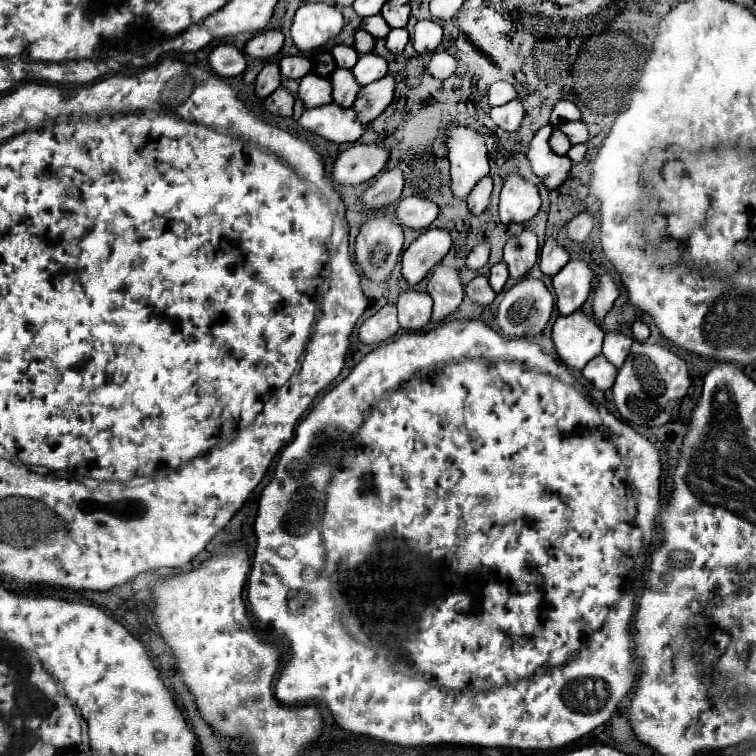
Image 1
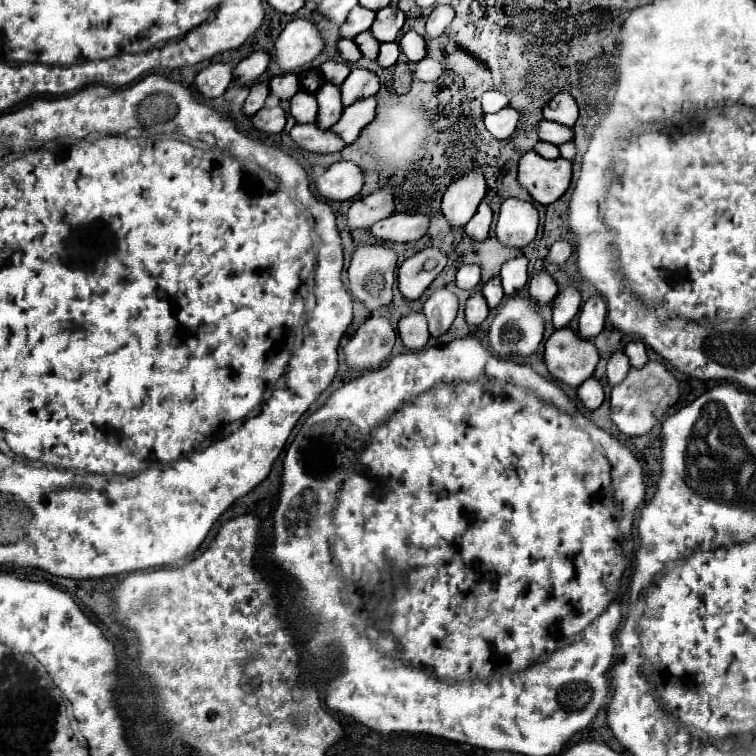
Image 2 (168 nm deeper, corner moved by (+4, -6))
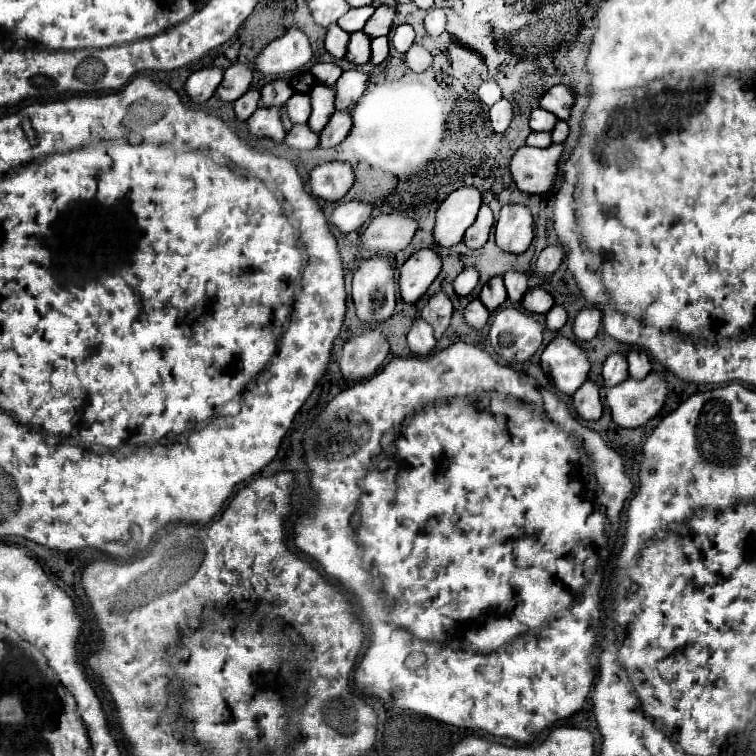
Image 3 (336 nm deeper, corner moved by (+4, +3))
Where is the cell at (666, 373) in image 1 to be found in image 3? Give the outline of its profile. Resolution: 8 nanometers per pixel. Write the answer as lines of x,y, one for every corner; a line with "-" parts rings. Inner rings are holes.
650,372
644,380
626,378
624,382
608,388
606,402
612,420
622,428
638,428
652,420
668,396
666,376

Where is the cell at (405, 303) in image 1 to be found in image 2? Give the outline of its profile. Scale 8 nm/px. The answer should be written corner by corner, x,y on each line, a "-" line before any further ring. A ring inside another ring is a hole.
412,313
408,317
402,317
398,323
398,333
400,333
400,339
406,349
410,349
410,351
424,349
430,339
424,313

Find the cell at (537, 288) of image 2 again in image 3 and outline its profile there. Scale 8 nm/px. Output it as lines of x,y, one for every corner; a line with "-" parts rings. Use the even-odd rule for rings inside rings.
536,286
536,288
530,288
524,298
522,298
522,306
528,310
528,312
536,312
536,314
546,314
552,306
554,306
554,298
548,290

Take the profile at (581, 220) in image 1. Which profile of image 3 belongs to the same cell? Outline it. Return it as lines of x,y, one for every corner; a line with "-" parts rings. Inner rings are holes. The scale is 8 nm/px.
550,244
546,246
540,256
538,256
538,262
536,262
536,272
540,274
552,274
560,262
564,258
564,248
560,244

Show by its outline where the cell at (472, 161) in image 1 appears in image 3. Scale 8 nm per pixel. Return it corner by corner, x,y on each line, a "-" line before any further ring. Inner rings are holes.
464,186
446,196
436,214
434,238
440,246
454,246
462,240
468,226
474,222
482,196
478,188

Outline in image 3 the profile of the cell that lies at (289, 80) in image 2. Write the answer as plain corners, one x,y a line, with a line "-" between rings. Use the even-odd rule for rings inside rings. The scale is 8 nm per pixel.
278,78
278,80
272,80
268,82
262,90
262,106
284,106
286,100
294,94
290,82
286,78

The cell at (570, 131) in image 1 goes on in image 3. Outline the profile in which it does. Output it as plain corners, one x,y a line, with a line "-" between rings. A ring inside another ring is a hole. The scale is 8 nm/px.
534,108
532,110
532,116
530,116
530,128
532,130
552,132
554,126
556,126
556,122
558,122
558,118
552,112
548,112
544,108

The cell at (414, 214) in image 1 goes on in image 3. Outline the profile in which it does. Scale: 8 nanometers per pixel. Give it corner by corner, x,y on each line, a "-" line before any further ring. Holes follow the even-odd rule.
380,214
368,224
366,232
362,234
362,248
370,250
372,254
392,256
412,242
416,230
418,222
410,216

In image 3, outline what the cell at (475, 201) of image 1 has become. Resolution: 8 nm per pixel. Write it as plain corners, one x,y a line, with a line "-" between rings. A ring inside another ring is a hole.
482,204
480,212
478,212
478,218
474,220
474,224
464,234
466,246
468,248
480,248
480,246
484,246
486,240
488,240
488,234
490,234
492,224
494,224
494,216
492,216
490,206

